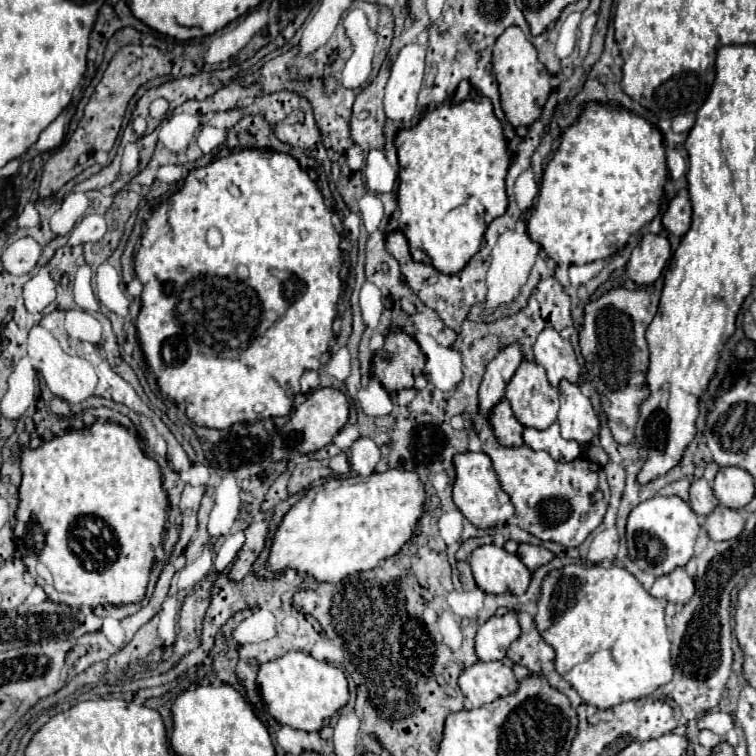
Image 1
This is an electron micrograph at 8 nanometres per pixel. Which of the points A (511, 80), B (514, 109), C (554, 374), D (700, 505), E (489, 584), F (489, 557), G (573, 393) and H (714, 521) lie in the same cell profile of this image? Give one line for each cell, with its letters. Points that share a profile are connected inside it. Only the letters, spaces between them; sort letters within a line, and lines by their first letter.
A B
C
D
E F
G
H

